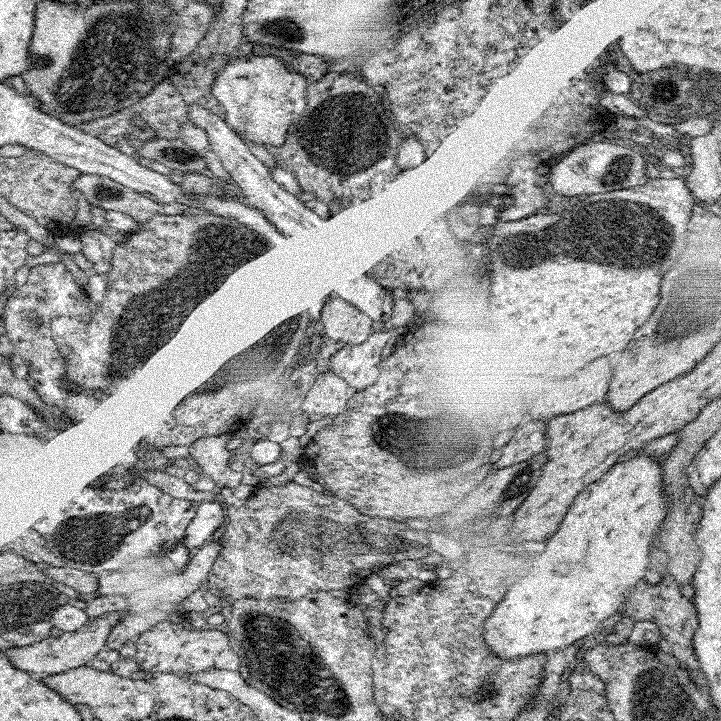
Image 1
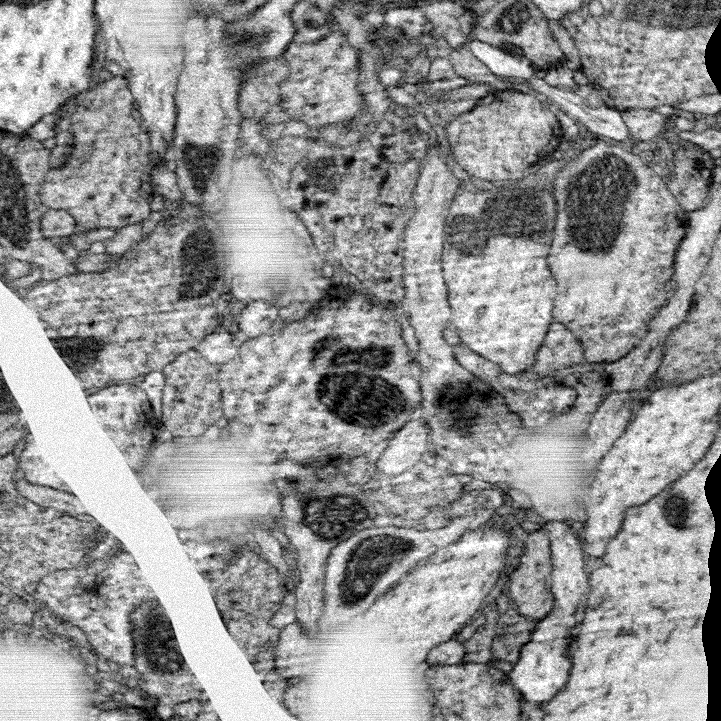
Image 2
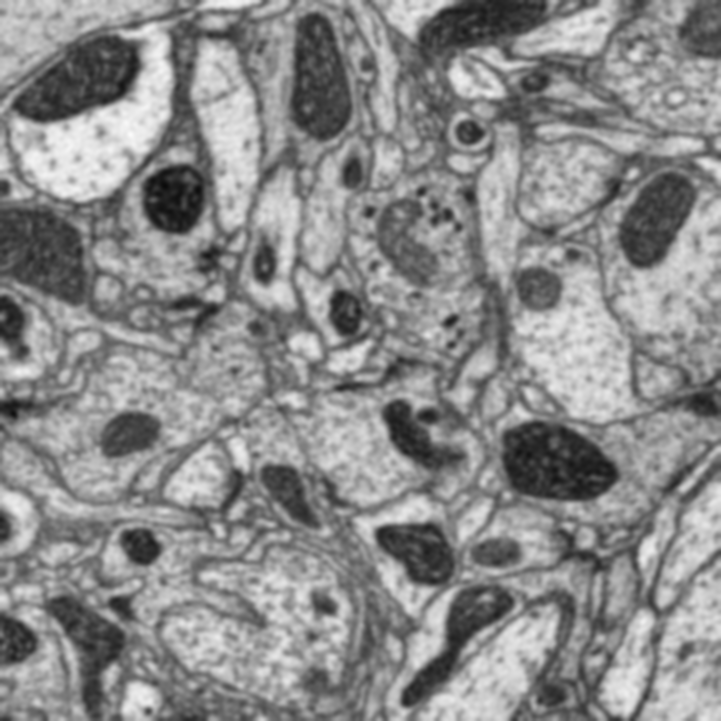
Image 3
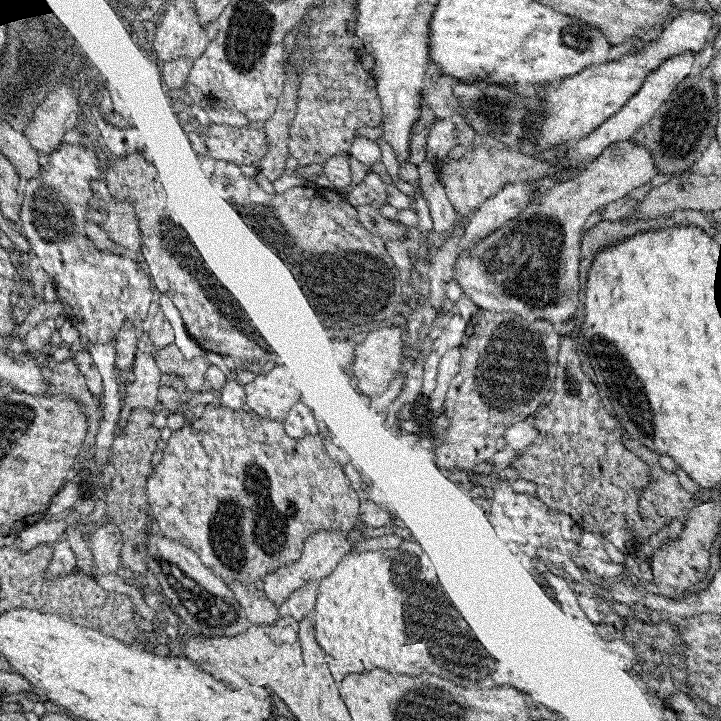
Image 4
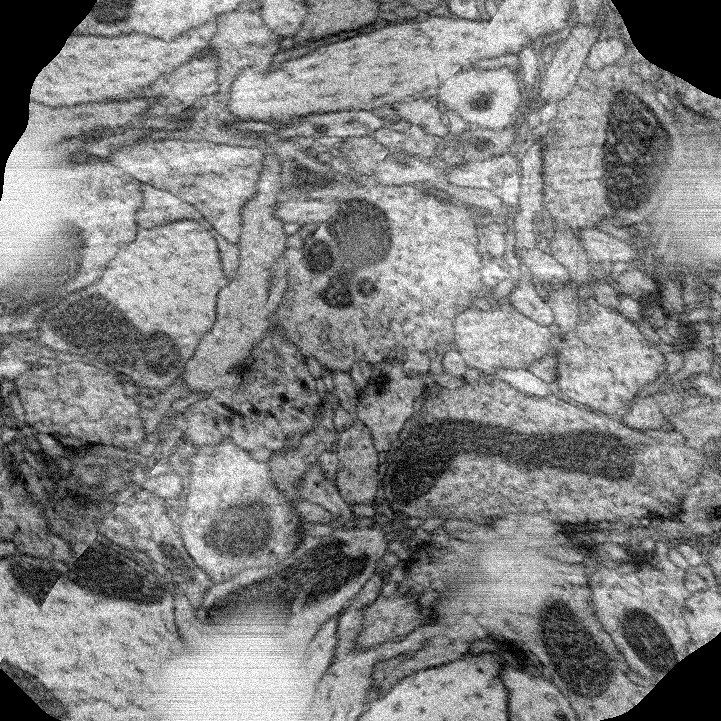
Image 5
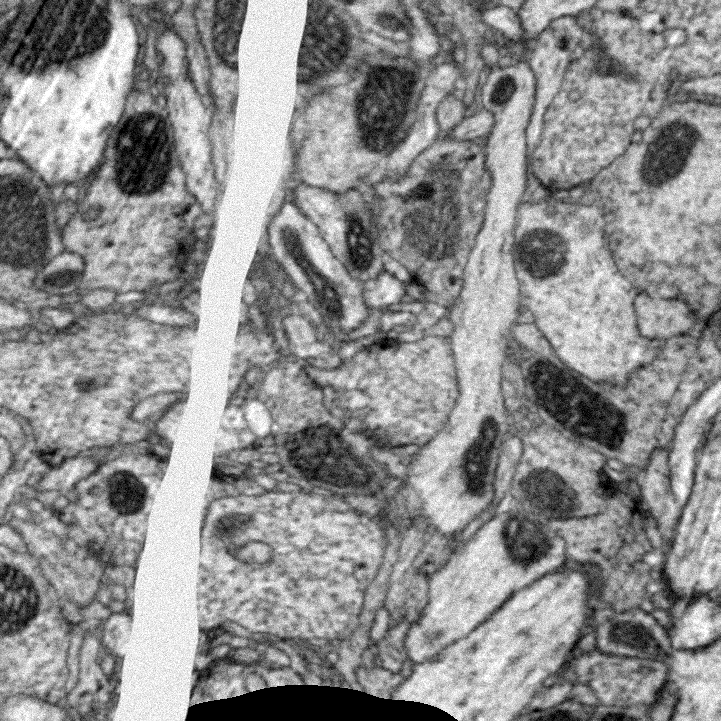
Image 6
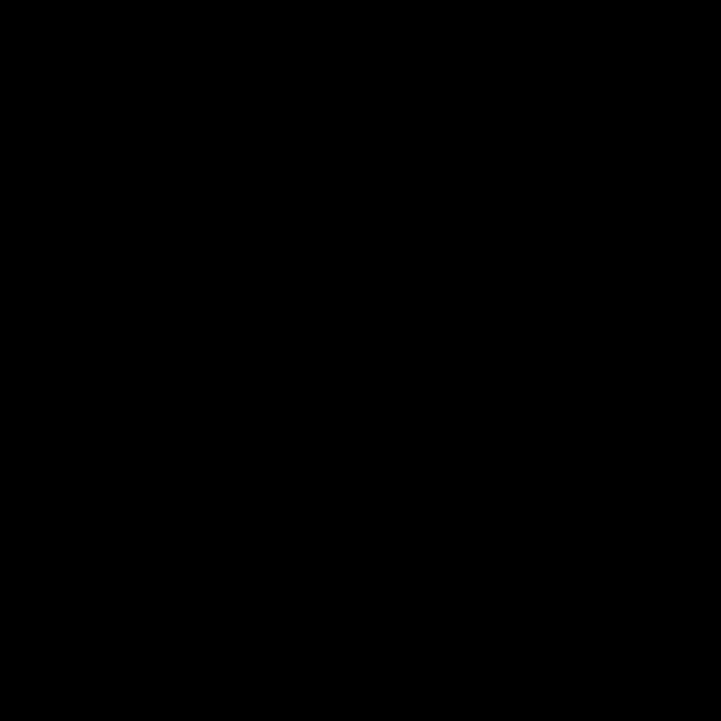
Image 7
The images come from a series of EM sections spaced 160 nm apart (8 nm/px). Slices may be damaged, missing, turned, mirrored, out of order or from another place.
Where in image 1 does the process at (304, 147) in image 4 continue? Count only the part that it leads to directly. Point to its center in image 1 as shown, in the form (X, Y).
(39, 186)

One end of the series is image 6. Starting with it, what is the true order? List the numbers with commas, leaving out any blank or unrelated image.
6, 3, 2, 5, 4, 1

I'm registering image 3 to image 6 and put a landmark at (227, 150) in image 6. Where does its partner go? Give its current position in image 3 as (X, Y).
(272, 204)

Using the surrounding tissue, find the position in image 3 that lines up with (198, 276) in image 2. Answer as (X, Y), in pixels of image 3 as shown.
(258, 334)

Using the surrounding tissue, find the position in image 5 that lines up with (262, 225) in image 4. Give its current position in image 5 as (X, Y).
(516, 477)

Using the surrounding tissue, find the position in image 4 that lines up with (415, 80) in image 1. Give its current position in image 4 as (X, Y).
(563, 416)

